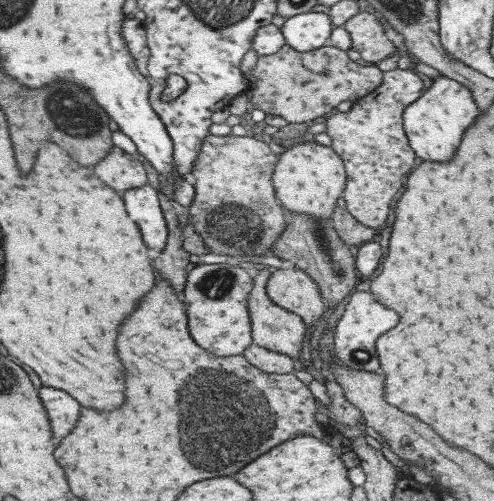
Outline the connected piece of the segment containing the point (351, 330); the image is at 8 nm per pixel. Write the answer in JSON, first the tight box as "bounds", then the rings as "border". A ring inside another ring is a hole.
{"bounds":[333,289,400,371],"border":[[[362,289],[350,295],[345,303],[344,313],[335,327],[333,337],[335,355],[352,369],[378,371],[380,359],[378,359],[378,351],[376,351],[376,341],[380,335],[388,333],[390,329],[394,329],[400,323],[400,315],[394,309],[388,309],[382,303],[378,303],[372,293],[362,291]]]}

